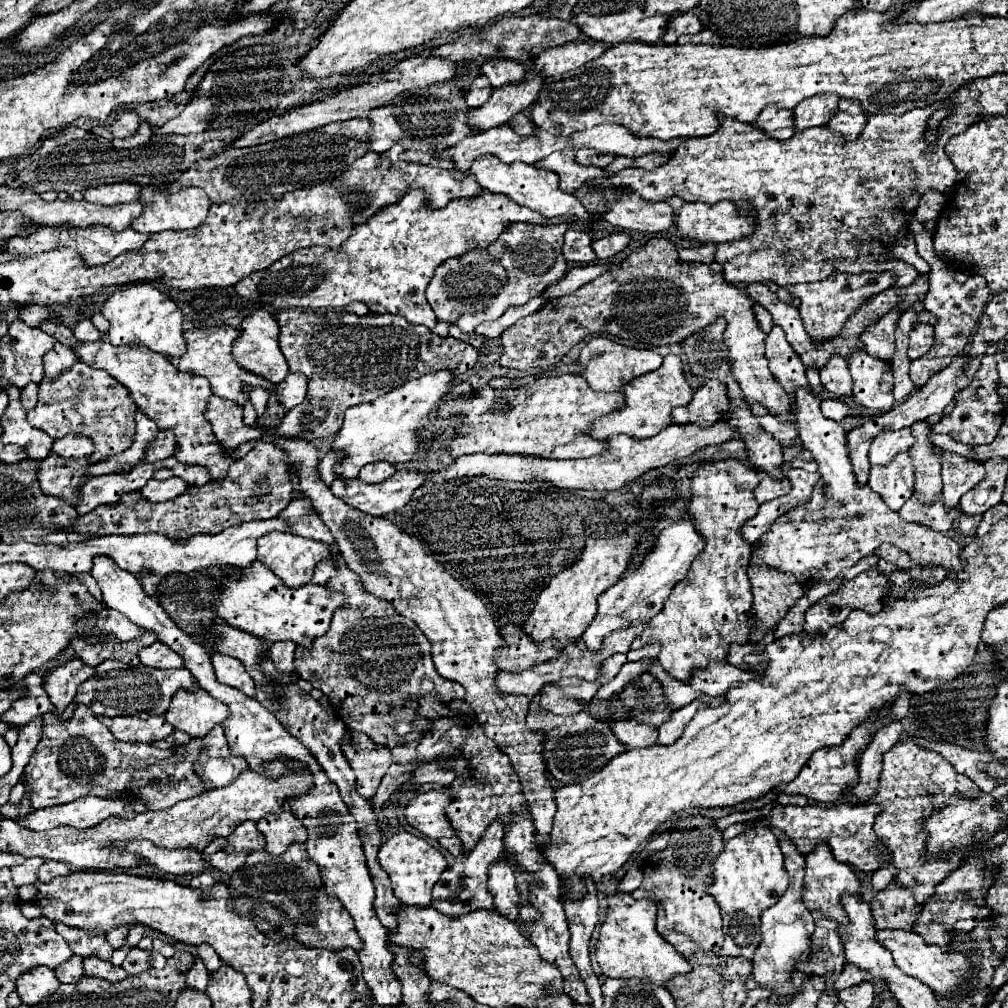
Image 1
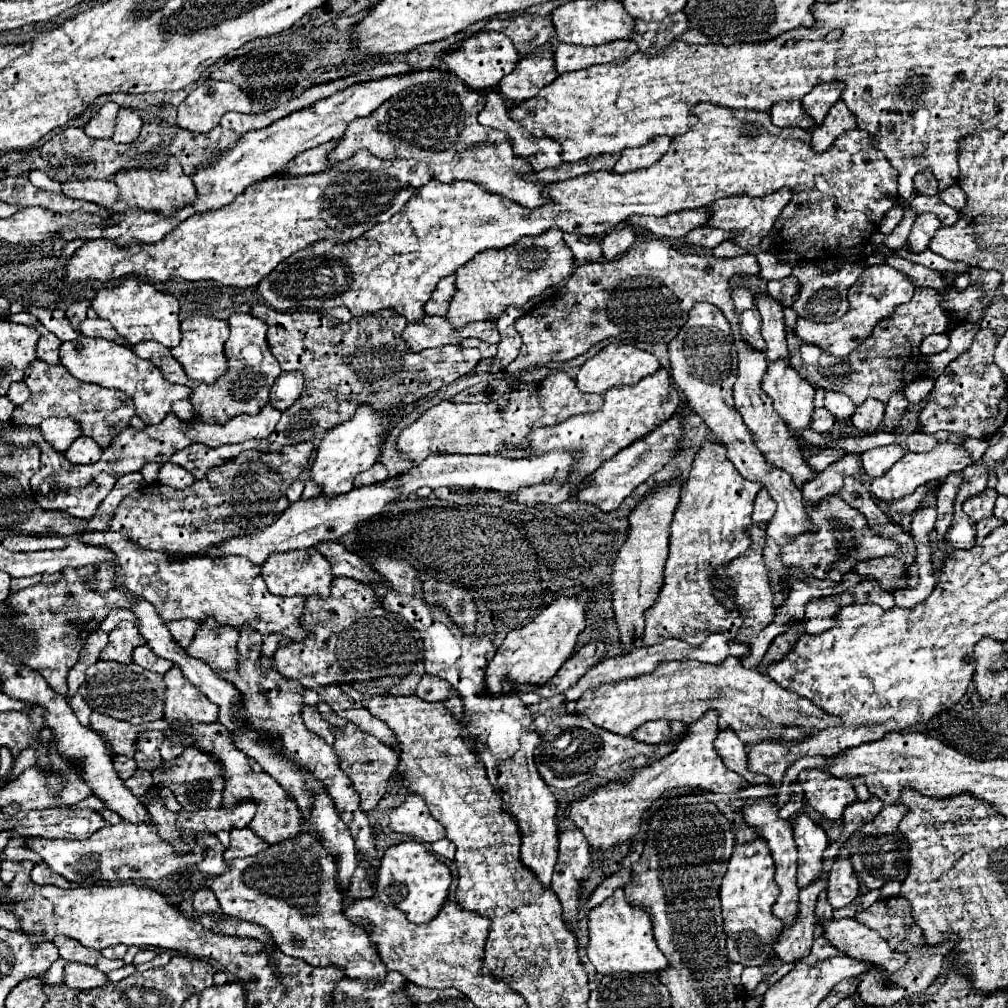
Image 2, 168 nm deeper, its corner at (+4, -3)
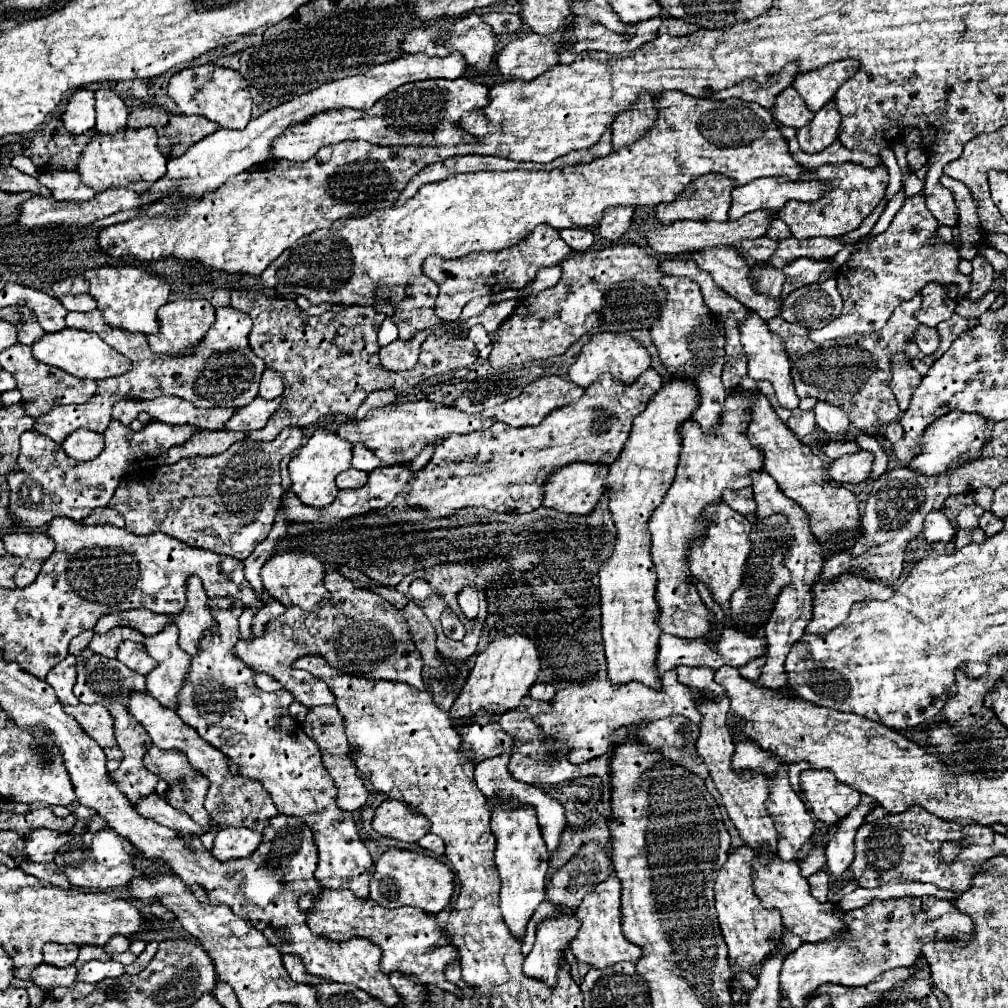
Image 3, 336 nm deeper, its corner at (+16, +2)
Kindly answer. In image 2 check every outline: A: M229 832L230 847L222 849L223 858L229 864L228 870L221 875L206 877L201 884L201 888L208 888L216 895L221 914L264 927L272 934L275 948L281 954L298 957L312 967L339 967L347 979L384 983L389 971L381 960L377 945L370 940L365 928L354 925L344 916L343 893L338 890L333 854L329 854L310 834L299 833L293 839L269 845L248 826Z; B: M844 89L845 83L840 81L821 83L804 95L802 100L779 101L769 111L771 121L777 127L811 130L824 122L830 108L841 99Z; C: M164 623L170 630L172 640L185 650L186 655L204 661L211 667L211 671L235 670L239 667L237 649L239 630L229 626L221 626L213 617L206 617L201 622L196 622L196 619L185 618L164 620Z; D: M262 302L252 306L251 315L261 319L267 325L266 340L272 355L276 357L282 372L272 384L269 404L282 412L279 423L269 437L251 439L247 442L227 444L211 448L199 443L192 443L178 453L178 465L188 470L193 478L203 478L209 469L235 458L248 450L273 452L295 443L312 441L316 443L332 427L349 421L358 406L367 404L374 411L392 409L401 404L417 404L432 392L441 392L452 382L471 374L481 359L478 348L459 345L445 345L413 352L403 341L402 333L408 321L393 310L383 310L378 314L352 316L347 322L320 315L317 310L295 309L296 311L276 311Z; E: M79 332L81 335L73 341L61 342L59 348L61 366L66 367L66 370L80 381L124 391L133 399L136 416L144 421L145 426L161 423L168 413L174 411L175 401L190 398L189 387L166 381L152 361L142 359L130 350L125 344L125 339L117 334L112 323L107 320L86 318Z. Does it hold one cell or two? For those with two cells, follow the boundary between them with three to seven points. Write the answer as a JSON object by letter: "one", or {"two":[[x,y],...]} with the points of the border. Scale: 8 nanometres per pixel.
{"A":{"two":[[271,846],[252,856],[238,857],[228,863]]},"B":{"two":[[801,100],[802,107],[815,125]]},"C":{"two":[[199,622],[194,637],[185,650]]},"D":{"two":[[282,372],[297,370],[303,378],[302,390],[299,396],[282,412]]},"E":{"two":[[81,334],[100,336],[124,344]]}}

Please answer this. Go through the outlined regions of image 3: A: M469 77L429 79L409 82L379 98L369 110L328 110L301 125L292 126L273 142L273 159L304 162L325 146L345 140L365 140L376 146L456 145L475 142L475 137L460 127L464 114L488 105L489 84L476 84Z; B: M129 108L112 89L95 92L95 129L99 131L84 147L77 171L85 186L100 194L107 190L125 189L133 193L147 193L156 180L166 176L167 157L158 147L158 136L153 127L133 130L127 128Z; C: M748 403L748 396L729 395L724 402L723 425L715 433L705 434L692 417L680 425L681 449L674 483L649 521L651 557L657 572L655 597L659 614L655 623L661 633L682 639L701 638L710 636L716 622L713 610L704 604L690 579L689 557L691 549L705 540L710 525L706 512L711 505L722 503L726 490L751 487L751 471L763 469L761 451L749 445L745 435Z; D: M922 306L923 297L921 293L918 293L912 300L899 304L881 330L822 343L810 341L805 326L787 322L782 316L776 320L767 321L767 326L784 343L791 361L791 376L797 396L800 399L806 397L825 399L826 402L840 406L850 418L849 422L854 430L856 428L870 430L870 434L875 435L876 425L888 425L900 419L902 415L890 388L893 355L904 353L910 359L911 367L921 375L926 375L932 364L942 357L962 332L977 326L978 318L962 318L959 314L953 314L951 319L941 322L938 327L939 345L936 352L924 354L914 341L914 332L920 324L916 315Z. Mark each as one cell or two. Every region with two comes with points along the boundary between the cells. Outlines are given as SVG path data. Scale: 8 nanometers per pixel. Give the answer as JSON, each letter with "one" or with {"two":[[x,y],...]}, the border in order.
{"A":"one","B":{"two":[[126,127],[111,135],[99,133]]},"C":"one","D":"one"}

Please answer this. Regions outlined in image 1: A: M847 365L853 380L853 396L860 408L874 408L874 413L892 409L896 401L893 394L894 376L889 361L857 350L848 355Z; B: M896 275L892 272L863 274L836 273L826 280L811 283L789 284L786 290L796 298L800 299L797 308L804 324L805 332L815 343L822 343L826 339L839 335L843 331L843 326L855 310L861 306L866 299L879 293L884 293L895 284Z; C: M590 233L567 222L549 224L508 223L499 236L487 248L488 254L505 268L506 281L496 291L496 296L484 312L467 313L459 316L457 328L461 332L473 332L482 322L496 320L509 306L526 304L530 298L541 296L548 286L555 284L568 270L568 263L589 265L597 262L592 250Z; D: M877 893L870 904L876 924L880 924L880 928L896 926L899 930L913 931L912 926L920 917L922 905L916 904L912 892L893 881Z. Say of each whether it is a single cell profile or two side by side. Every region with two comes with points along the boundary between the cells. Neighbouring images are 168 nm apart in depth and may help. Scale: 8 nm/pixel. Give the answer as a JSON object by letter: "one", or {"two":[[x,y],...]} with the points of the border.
{"A":"one","B":"one","C":{"two":[[571,225],[564,232],[561,246],[561,254],[567,263]]},"D":"one"}

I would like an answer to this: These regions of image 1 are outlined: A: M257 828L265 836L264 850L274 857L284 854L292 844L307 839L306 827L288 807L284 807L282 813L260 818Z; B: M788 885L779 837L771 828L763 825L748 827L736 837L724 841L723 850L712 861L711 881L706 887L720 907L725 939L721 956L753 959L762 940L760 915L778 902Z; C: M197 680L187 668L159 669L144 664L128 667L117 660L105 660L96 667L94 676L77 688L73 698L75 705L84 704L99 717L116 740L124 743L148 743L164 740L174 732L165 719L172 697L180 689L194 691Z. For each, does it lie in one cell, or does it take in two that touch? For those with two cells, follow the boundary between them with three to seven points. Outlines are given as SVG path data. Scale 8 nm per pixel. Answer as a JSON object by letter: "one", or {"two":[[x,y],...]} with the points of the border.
{"A":"one","B":"one","C":{"two":[[164,715],[151,715],[145,719],[135,715],[101,715],[99,717]]}}

